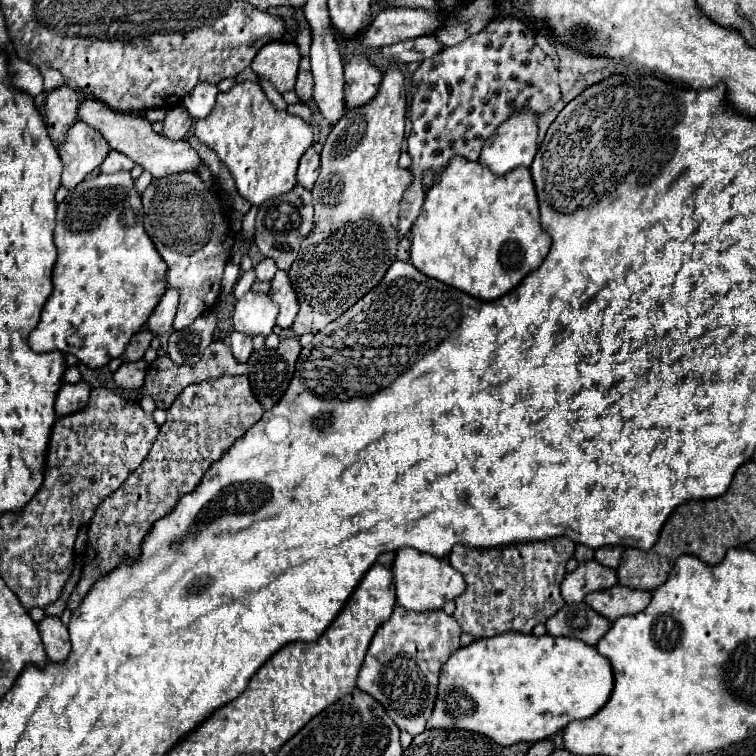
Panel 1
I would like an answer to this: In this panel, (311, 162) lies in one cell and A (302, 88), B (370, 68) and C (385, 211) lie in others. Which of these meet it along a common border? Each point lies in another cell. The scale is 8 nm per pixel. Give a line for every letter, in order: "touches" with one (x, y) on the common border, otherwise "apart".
A: apart
B: apart
C: touches (318, 173)

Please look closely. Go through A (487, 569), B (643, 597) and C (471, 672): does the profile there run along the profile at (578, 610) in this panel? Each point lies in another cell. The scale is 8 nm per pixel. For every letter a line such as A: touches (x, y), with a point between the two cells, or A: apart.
A: touches (555, 612)
B: touches (597, 612)
C: touches (572, 637)

